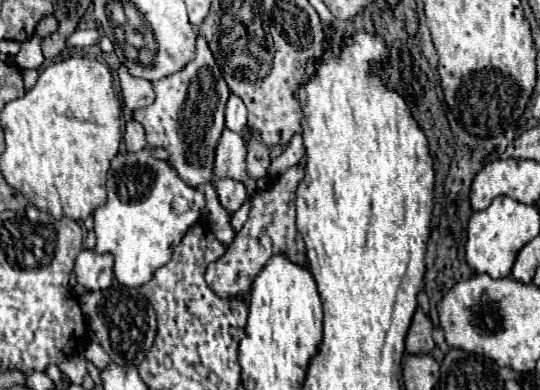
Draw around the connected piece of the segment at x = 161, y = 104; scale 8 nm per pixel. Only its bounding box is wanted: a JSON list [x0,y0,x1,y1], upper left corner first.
[133,36,229,188]

